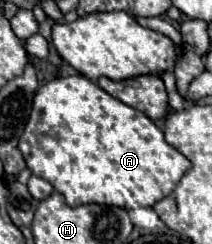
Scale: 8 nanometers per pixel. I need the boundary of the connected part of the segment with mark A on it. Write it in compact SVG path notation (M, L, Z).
M80 74L54 78L36 90L32 112L24 126L24 134L20 136L18 148L32 174L50 182L54 190L66 198L68 206L120 206L128 210L129 216L130 210L152 208L154 202L168 196L192 166L186 156L164 140L162 130L146 114L112 98L98 84Z

